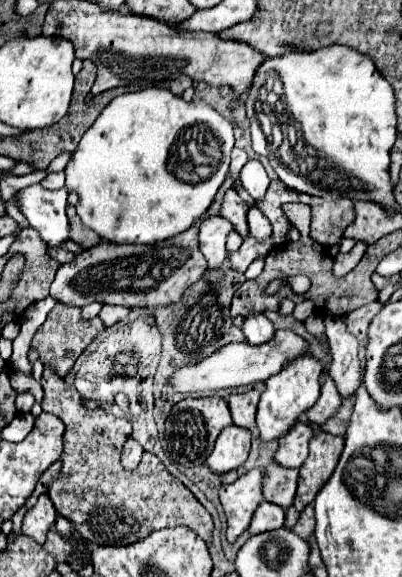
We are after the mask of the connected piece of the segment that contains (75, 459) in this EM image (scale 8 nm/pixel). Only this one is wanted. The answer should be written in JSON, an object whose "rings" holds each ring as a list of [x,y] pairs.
{"rings":[[[44,364],[42,388],[42,410],[58,416],[66,424],[64,452],[60,456],[62,468],[54,482],[48,484],[48,496],[54,502],[56,512],[74,524],[76,536],[100,546],[126,546],[146,538],[154,530],[186,526],[204,542],[210,542],[210,514],[192,492],[164,468],[157,456],[144,452],[136,470],[128,472],[122,468],[120,452],[132,434],[132,424],[128,420],[116,418],[104,408],[84,408],[76,388],[66,384],[48,364]]]}

